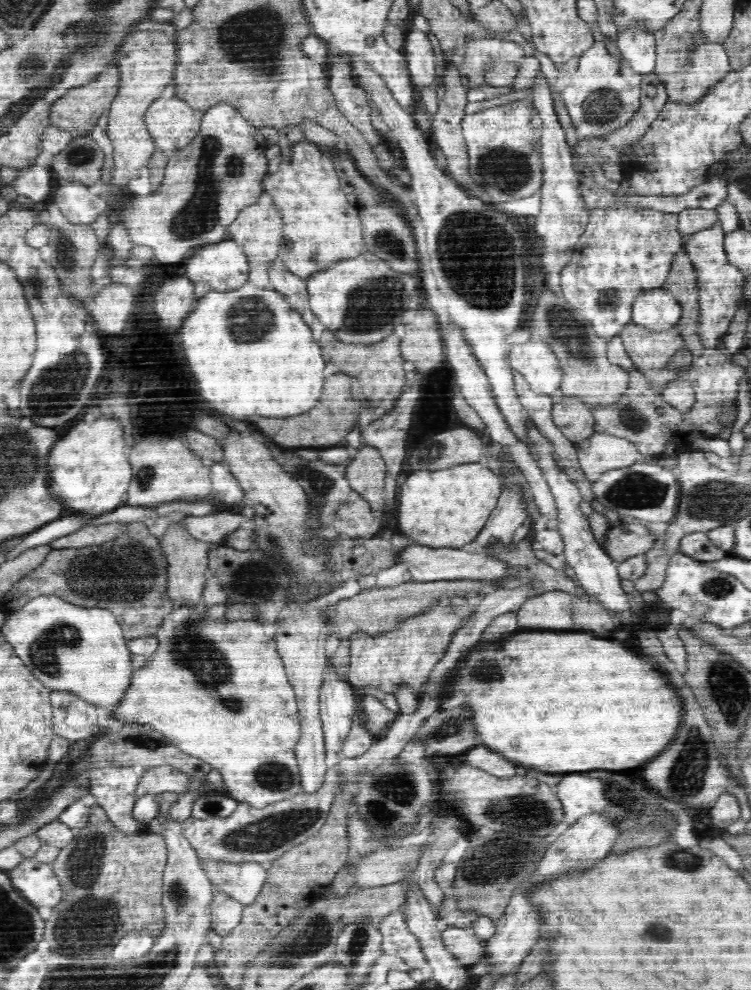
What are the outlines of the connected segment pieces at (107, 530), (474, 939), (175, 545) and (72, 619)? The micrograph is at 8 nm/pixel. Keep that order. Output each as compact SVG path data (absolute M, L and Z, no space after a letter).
M122 522L101 524L98 526L86 525L76 532L61 536L50 542L52 549L82 548L86 545L99 545L103 541L118 537L124 530Z
M448 926L442 932L445 948L462 960L462 964L476 964L486 957L487 942L474 935L472 927Z
M172 524L166 529L164 538L161 538L161 549L165 553L168 563L169 588L168 596L172 598L174 606L181 604L198 604L203 595L205 580L209 570L209 551L215 544L210 541L198 540L189 533L187 528L180 524Z
M57 594L37 596L16 610L6 610L4 625L1 626L2 635L14 647L14 652L21 657L26 668L34 676L38 676L38 680L42 680L47 689L73 692L84 701L100 705L108 713L114 711L119 700L122 700L123 693L130 684L130 672L134 670L132 654L120 630L121 625L110 609L77 605Z

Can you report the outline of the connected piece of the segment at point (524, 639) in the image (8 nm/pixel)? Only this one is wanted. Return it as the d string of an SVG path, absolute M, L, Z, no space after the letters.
M524 632L510 640L506 640L502 646L498 644L479 644L474 646L470 654L466 654L466 662L460 660L460 664L454 668L454 676L446 682L442 702L448 697L461 692L464 694L463 702L470 713L476 735L480 735L480 745L484 745L500 754L504 754L508 760L518 762L526 768L538 768L542 772L584 772L584 770L622 770L622 768L636 768L640 764L650 762L660 752L668 748L668 744L674 740L676 730L682 722L682 700L676 694L676 690L668 684L668 678L658 672L656 662L648 662L638 658L630 648L616 640L606 638L590 638L588 632Z

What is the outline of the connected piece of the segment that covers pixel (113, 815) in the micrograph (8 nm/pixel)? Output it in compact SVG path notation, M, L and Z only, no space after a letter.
M102 759L89 772L93 787L91 801L100 805L114 827L123 833L142 831L145 826L133 818L138 776L132 766L120 766Z

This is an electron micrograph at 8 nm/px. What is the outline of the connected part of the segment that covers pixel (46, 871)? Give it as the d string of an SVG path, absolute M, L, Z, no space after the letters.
M24 859L16 868L7 872L14 889L32 906L54 908L62 900L62 886L53 872L51 863L38 859Z

